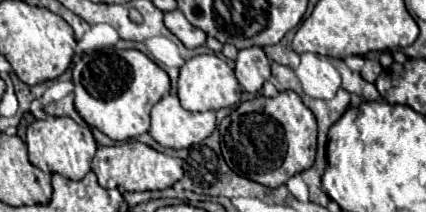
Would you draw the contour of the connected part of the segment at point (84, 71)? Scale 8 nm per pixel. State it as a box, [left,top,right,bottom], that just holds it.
[72,48,170,140]

